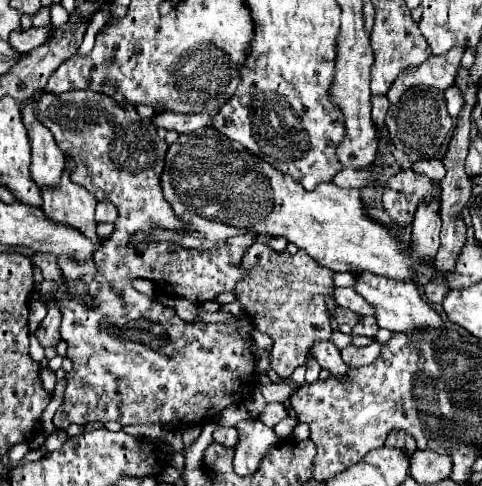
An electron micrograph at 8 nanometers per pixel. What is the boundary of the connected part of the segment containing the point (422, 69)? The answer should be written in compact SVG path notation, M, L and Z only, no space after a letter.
M456 48L442 56L430 56L428 62L422 62L420 66L410 66L390 86L386 94L388 100L398 102L400 96L412 86L430 86L430 88L446 90L456 80L456 72L458 72L462 56L464 56L464 48Z

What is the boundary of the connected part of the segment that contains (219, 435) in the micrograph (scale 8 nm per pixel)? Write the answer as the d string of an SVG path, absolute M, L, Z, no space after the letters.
M216 428L214 440L226 448L236 448L238 444L238 430L236 428Z

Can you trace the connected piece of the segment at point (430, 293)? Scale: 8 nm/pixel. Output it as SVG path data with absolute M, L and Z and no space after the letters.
M430 280L426 286L424 286L424 292L426 292L426 298L434 304L442 304L446 292L448 292L448 286L442 284L442 282L436 282L436 280Z

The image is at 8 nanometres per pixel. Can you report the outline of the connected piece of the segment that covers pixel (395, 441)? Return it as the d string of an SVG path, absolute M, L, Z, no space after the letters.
M394 430L388 438L386 438L386 446L388 448L392 448L392 446L398 446L398 448L408 448L410 450L410 454L416 450L416 442L414 442L414 438L410 436L410 434L404 434L404 432L398 432L398 430Z

